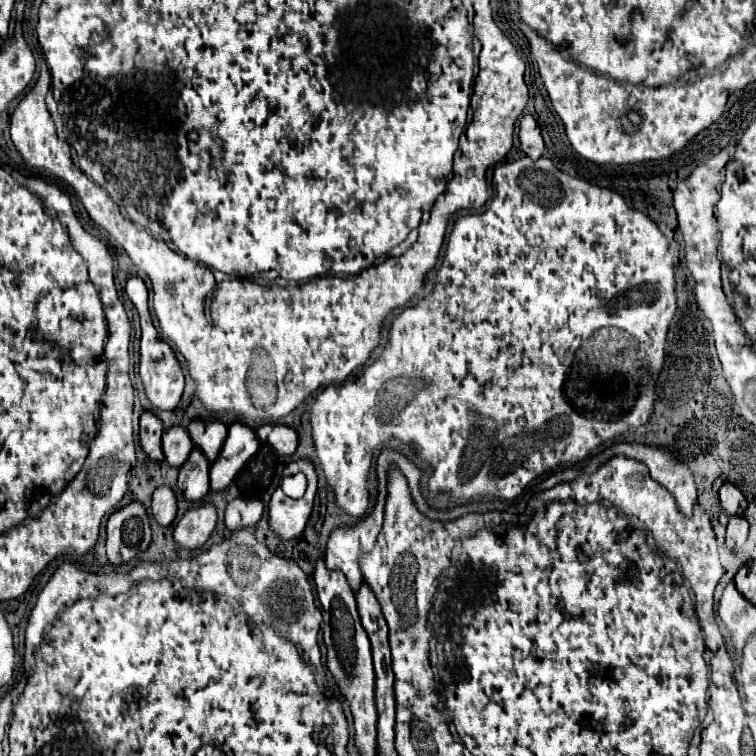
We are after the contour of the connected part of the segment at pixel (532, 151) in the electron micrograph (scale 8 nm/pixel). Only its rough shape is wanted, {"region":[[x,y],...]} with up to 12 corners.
{"region":[[523,116],[519,140],[523,152],[539,160],[545,144],[533,116]]}

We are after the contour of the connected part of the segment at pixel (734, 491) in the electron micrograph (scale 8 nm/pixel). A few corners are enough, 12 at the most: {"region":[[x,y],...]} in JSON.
{"region":[[725,482],[719,490],[721,508],[745,514],[747,500],[739,486]]}

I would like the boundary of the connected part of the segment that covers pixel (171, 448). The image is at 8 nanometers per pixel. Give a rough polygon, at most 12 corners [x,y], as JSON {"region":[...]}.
{"region":[[187,428],[165,430],[163,452],[171,466],[191,454]]}

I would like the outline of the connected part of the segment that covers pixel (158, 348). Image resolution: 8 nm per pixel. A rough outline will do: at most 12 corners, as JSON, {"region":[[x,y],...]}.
{"region":[[127,280],[141,322],[139,375],[147,398],[173,410],[183,394],[183,370],[159,338],[147,288]]}

